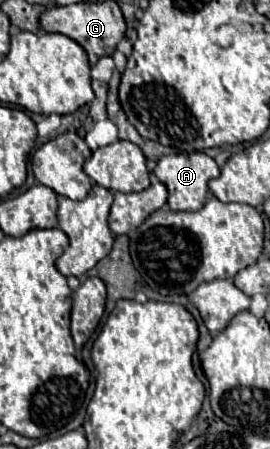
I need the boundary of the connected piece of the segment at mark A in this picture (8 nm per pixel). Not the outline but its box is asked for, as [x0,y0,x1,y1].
[154,152,220,212]

